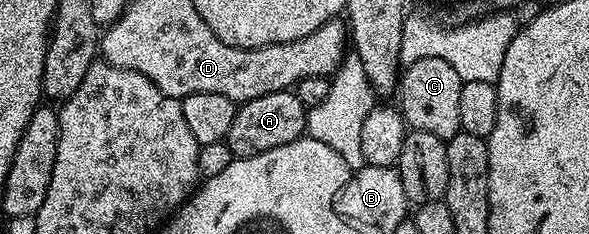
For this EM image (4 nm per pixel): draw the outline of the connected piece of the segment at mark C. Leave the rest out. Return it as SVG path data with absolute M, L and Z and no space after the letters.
M438 57L419 59L411 65L404 66L399 77L399 108L409 129L431 131L439 139L450 141L456 133L461 132L459 123L459 91L462 87L459 71Z

